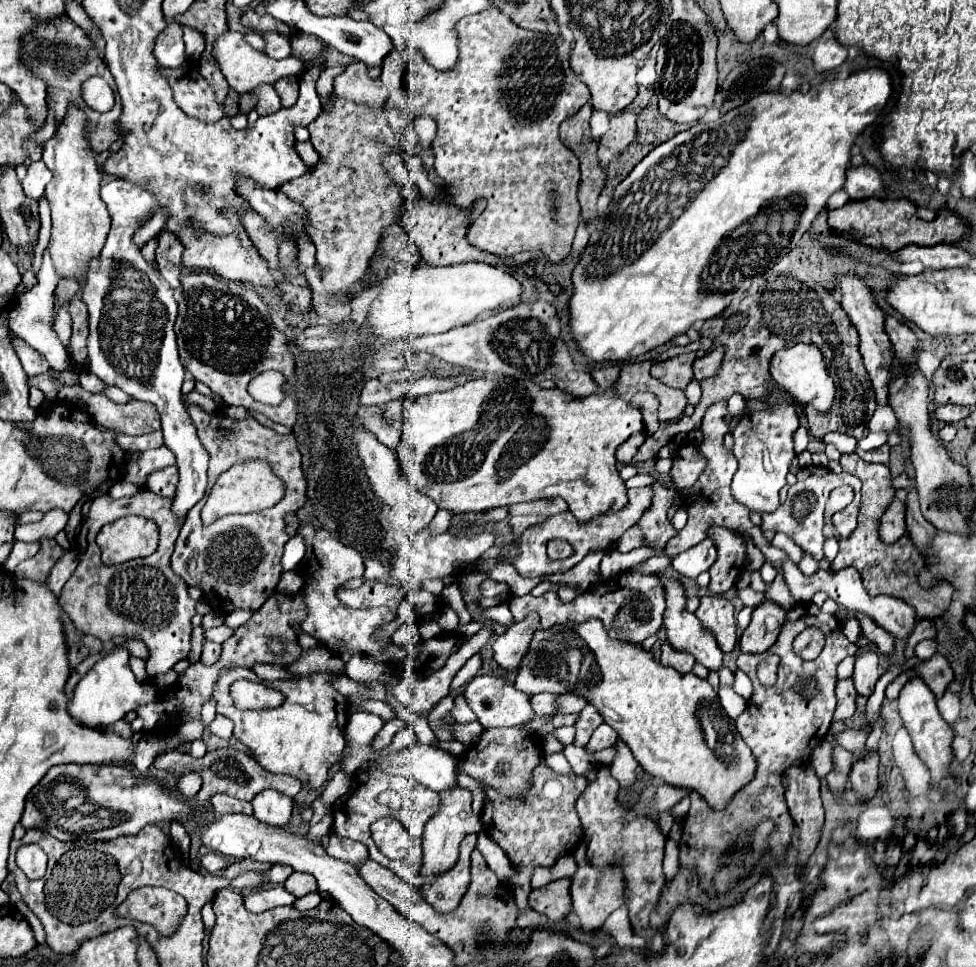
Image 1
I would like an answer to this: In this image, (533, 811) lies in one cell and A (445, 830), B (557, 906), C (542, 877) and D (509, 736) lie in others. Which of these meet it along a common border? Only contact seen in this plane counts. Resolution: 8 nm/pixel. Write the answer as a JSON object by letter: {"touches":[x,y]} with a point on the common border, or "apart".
{"A":{"touches":[481,822]},"B":{"touches":[535,910]},"C":{"touches":[532,871]},"D":{"touches":[507,794]}}

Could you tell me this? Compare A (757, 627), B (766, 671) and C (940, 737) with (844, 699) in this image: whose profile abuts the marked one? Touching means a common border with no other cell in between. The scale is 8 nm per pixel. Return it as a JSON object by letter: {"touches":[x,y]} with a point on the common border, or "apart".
{"A":"apart","B":"apart","C":"apart"}

